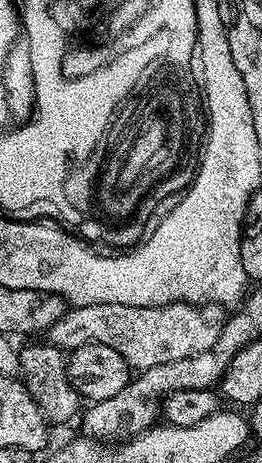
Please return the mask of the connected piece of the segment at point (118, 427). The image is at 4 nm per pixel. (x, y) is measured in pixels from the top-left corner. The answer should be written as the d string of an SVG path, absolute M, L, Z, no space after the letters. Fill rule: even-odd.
M196 356L188 359L172 360L171 363L160 364L157 367L141 370L133 376L124 389L110 399L93 402L81 412L81 432L95 441L121 443L128 441L146 429L153 428L160 415L159 400L170 393L180 390L200 390L217 386L222 379L222 373L202 373L198 369Z

